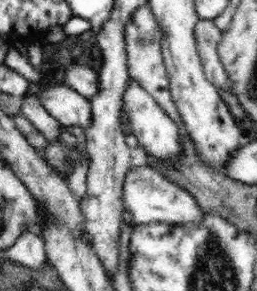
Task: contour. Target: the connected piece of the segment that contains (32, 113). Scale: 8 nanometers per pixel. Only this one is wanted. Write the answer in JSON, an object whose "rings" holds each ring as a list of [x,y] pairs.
{"rings":[[[32,91],[26,97],[22,98],[21,115],[30,120],[30,123],[44,136],[47,140],[66,139],[61,136],[63,128],[61,125],[44,109],[40,99]]]}

